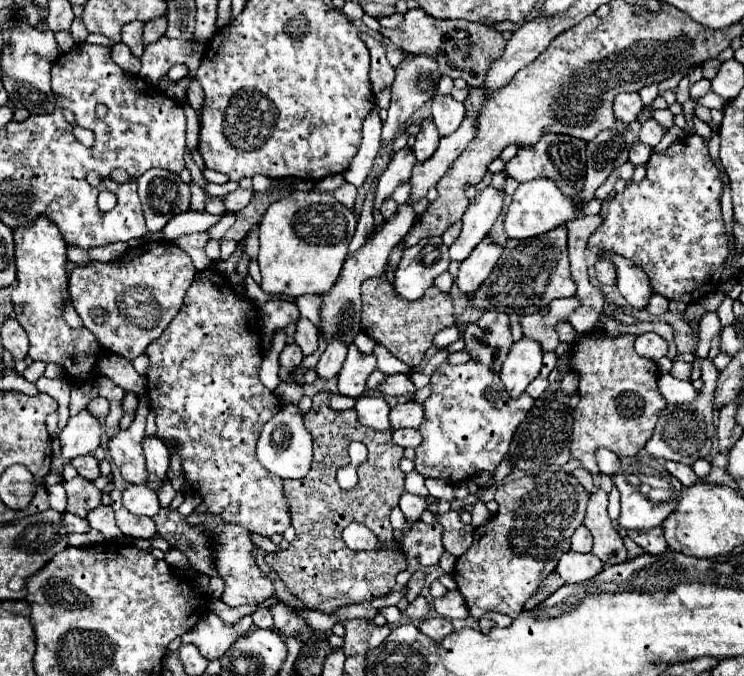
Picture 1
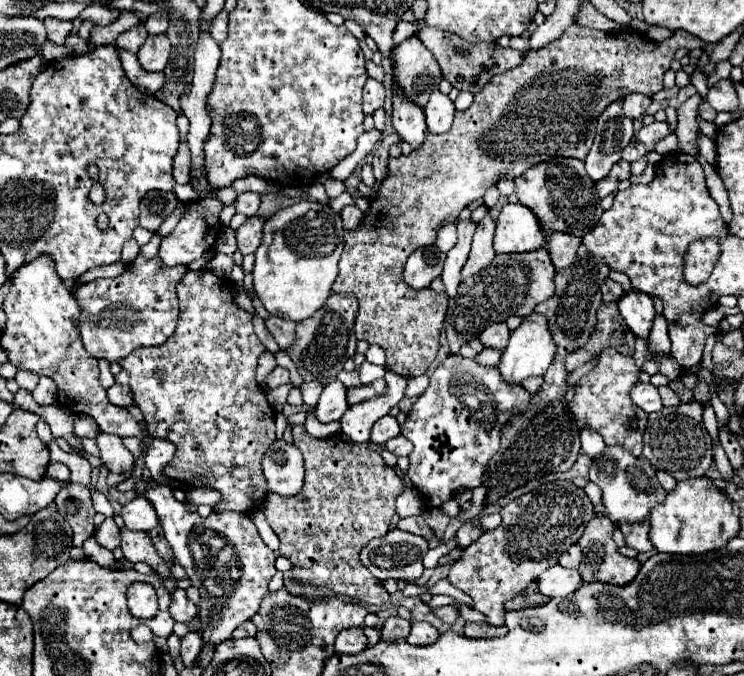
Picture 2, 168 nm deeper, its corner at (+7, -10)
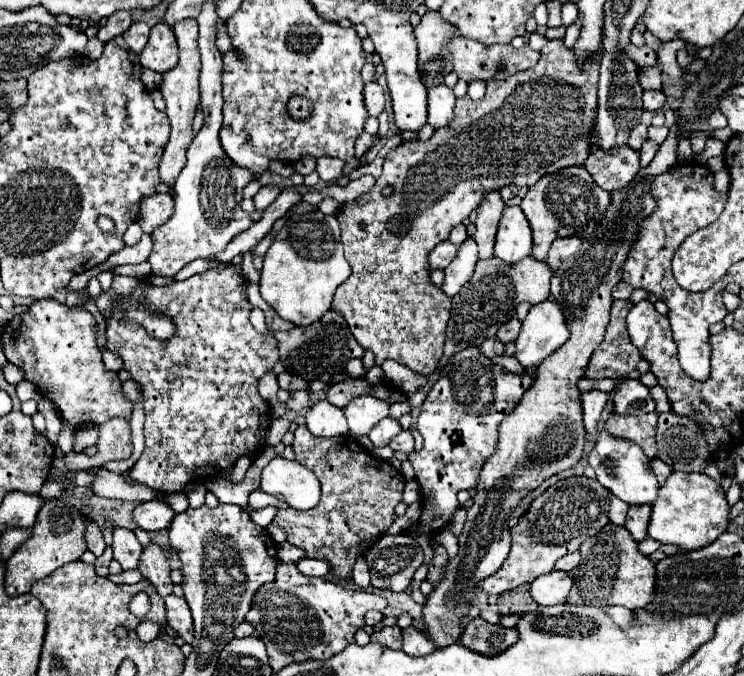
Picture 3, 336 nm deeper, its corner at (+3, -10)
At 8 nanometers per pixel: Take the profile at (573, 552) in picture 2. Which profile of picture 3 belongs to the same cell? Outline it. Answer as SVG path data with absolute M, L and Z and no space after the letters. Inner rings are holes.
M569 553L565 557L561 557L557 563L555 563L555 569L561 569L561 571L573 571L581 561L581 555L579 553Z

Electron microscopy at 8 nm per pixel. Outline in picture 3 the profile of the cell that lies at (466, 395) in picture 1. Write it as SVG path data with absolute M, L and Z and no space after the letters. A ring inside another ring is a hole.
M469 347L447 361L441 377L427 393L417 417L417 431L423 435L423 449L409 453L415 481L423 493L421 523L413 527L409 535L421 543L425 563L431 563L433 559L433 551L429 547L431 535L451 521L459 507L457 493L461 489L477 487L481 467L497 449L501 421L517 407L531 383L533 373L509 373L481 355L477 347Z

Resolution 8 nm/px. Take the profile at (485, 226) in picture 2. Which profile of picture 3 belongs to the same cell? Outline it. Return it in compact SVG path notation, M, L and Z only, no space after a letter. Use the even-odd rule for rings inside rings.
M493 191L485 195L485 199L479 205L479 215L477 215L477 233L473 235L475 243L479 245L479 259L491 259L493 257L493 247L495 247L495 233L503 215L505 203L499 197L499 191Z

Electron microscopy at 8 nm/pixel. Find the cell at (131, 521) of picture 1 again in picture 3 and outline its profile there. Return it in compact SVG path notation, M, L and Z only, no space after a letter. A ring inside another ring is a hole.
M149 543L147 547L143 547L141 559L139 559L139 571L157 587L157 593L161 593L163 597L171 593L173 583L169 577L169 571L171 571L169 561L157 543Z

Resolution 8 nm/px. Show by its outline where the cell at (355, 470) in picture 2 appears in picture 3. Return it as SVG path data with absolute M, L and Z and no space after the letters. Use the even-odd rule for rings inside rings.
M299 425L295 429L293 451L295 459L319 479L321 501L309 511L285 507L275 515L273 523L279 525L287 533L287 541L305 551L307 557L327 561L331 565L331 577L349 581L357 557L377 543L391 527L405 479L389 461L373 457L351 435L325 439L311 435L305 425Z

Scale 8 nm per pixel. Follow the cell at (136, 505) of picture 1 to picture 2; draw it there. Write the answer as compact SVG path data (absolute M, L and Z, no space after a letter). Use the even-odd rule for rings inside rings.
M137 497L131 503L123 505L121 517L125 521L125 527L135 531L151 531L153 527L159 525L157 513L153 511L153 505L145 497Z

